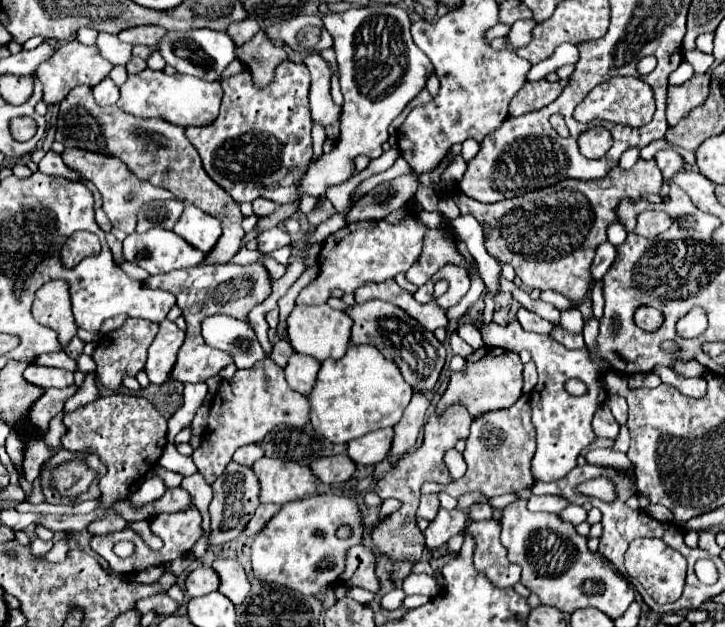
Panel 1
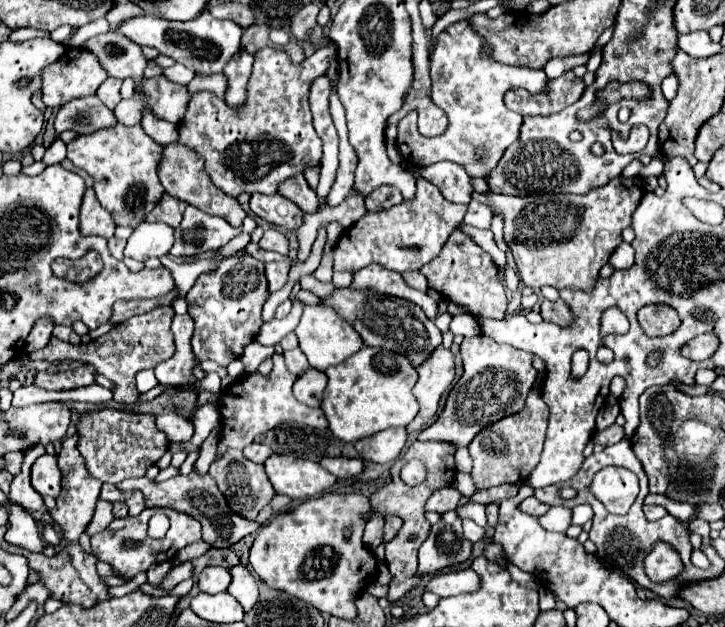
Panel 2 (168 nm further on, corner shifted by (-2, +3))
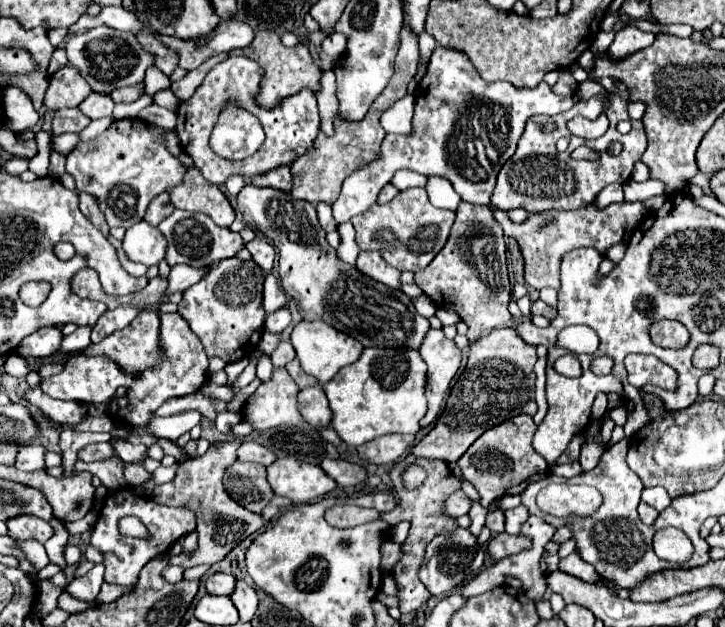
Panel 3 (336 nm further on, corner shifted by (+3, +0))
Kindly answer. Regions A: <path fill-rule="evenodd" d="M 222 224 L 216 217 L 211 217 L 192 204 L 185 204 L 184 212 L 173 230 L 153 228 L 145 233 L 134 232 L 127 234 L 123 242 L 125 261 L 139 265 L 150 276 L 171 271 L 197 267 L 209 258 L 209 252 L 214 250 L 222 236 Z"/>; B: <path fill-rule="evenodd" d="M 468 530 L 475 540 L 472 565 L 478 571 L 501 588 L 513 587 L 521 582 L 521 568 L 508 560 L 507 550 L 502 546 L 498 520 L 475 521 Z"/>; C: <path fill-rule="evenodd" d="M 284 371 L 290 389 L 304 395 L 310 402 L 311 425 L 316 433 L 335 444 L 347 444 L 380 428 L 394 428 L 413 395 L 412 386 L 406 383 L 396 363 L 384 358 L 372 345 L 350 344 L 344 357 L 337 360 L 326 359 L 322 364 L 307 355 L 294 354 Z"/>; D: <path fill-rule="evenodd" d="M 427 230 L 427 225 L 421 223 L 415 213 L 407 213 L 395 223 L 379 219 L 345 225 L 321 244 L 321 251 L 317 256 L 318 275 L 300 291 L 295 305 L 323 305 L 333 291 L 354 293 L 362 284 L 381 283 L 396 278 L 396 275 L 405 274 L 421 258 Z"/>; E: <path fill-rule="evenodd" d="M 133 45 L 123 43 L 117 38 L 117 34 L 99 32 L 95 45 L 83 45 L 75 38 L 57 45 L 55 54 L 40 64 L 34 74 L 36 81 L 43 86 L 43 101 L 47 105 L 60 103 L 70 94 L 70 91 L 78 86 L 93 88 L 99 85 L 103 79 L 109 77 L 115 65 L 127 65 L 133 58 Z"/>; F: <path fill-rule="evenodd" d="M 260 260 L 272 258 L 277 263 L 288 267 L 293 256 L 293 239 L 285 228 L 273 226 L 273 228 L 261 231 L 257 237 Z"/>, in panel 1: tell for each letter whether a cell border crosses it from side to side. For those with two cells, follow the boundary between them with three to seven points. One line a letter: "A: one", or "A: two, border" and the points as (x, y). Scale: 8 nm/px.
A: two, border (173, 229), (195, 249), (202, 250), (208, 254)
B: one
C: two, border (321, 364), (316, 375), (316, 381), (307, 396)
D: one
E: two, border (95, 45), (98, 53), (112, 66)
F: two, border (292, 244), (290, 243), (261, 254)

